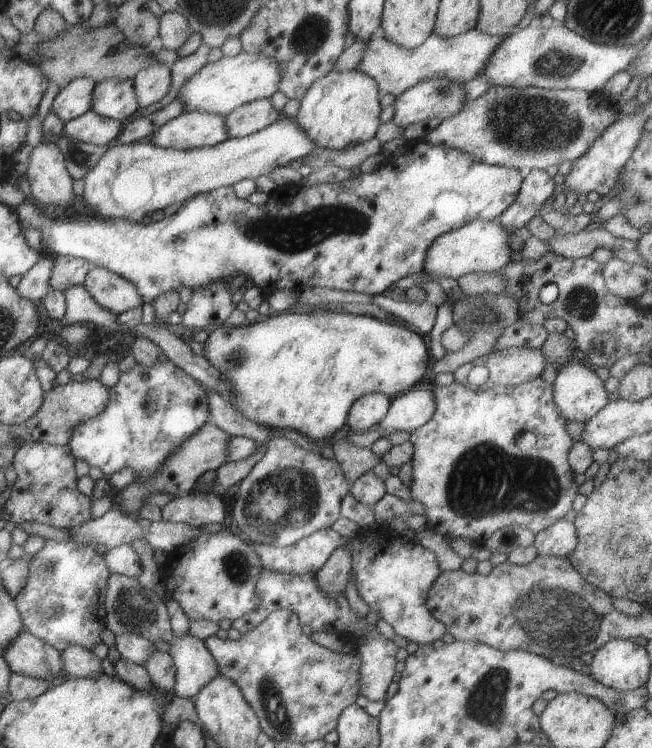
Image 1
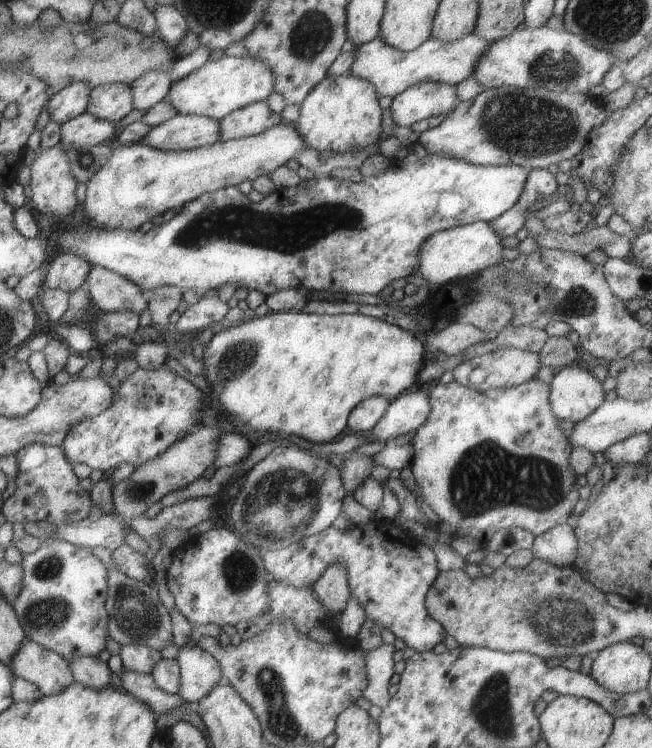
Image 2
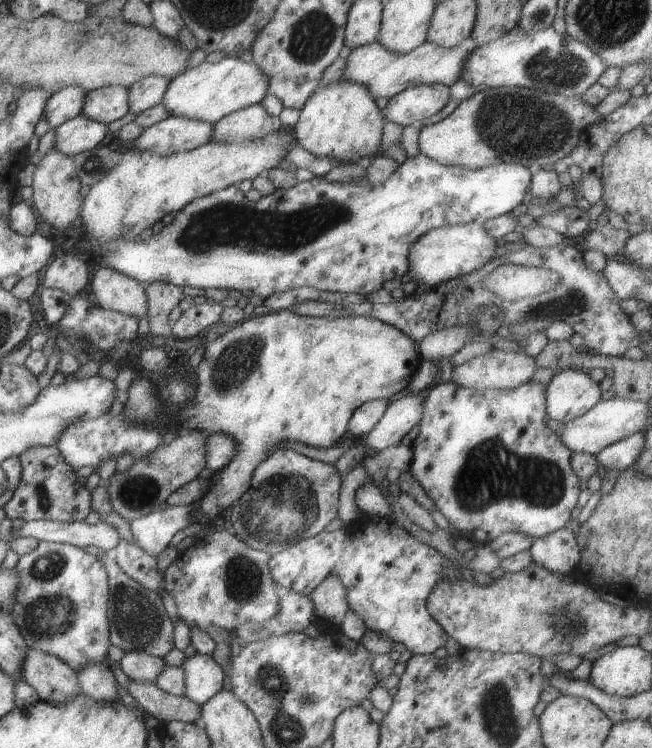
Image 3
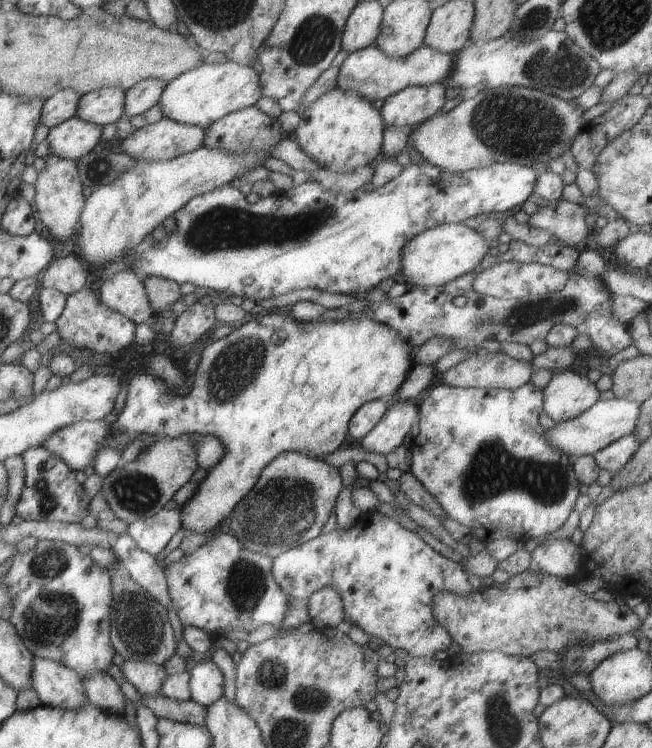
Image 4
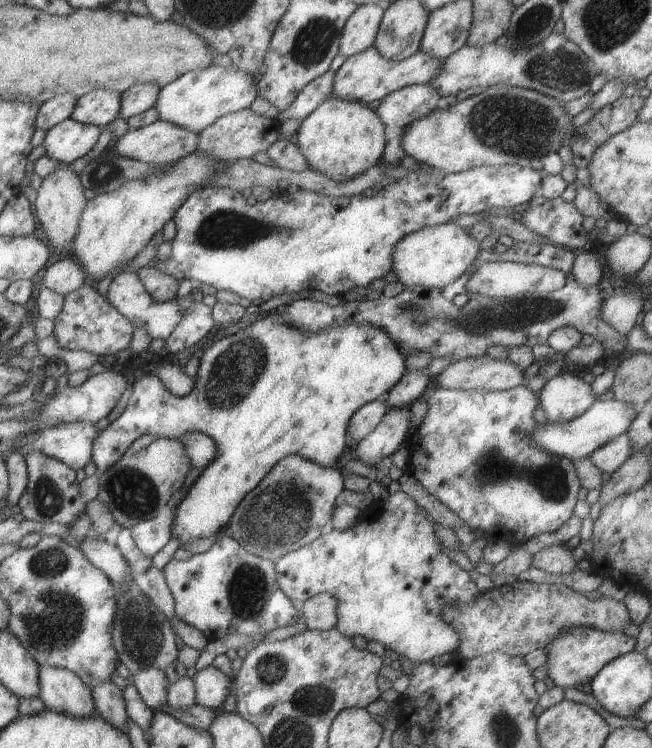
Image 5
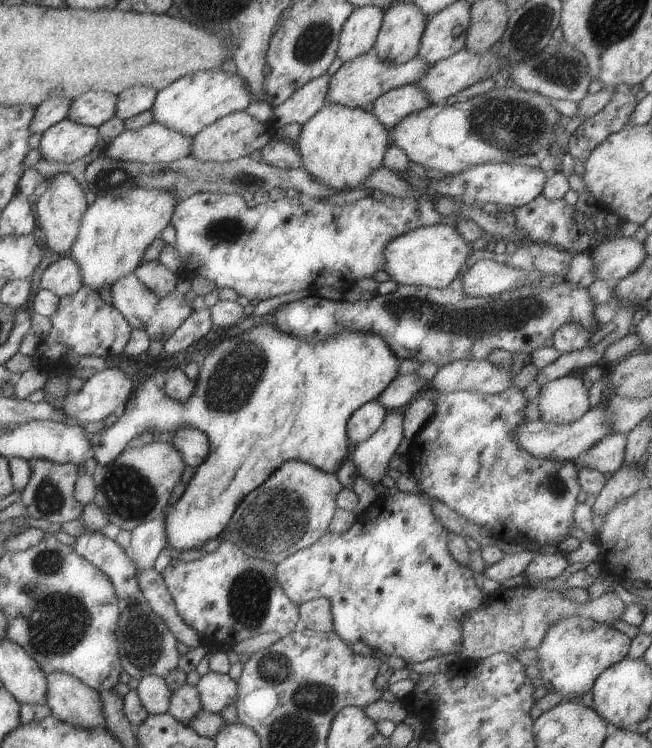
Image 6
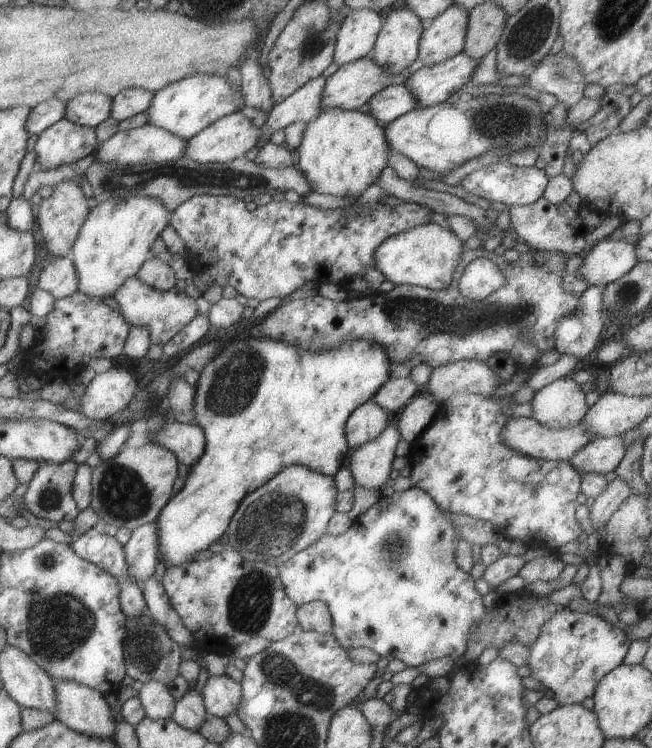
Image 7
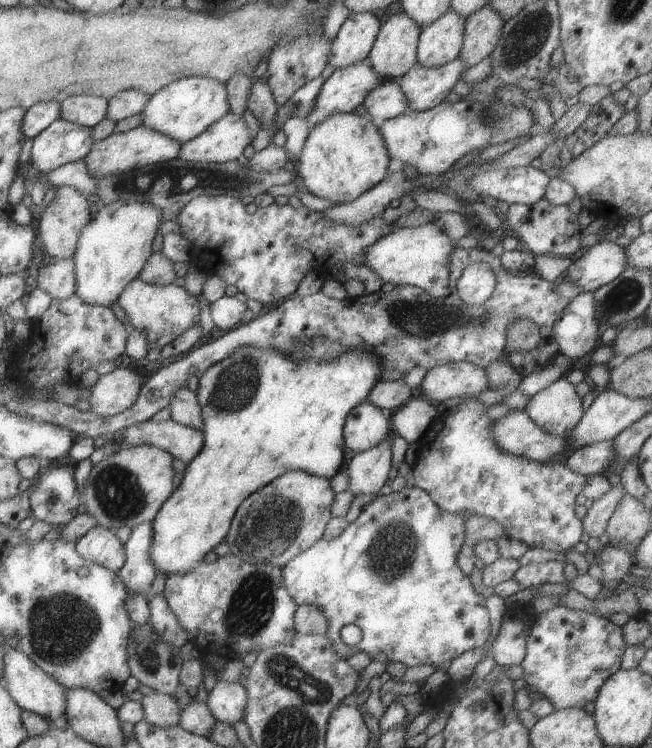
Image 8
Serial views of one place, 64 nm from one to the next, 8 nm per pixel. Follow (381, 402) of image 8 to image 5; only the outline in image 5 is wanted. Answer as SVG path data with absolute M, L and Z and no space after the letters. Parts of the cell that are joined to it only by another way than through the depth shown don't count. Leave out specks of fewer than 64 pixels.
M426 369L407 372L382 399L388 408L409 407L428 388L428 382L430 382L430 376Z

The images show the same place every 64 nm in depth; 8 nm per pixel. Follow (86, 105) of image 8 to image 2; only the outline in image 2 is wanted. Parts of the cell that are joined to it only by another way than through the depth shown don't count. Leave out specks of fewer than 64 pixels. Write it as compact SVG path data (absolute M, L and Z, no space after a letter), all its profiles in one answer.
M124 83L103 84L91 89L85 111L100 120L116 123L134 109L132 87Z

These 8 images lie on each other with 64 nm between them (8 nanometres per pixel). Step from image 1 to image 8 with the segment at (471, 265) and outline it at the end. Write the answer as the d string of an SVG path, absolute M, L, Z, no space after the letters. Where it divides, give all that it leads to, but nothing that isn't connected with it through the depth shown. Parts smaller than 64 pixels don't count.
M427 223L418 227L405 227L378 238L364 254L362 264L370 268L386 283L414 285L426 290L432 298L449 295L450 254L454 252L455 241L450 240L440 228Z

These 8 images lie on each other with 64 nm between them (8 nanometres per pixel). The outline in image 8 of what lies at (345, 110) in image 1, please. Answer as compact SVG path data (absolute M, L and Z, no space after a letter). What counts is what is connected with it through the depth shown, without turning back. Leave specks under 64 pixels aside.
M332 114L322 124L310 129L296 168L303 186L309 192L335 205L350 204L388 174L390 157L379 127L358 114Z

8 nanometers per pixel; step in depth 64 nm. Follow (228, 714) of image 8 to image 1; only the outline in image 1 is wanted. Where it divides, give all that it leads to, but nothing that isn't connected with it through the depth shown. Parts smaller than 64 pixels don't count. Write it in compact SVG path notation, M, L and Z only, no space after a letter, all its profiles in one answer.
M192 634L175 636L170 656L176 664L176 686L173 694L194 700L195 696L219 672L219 665L203 640Z

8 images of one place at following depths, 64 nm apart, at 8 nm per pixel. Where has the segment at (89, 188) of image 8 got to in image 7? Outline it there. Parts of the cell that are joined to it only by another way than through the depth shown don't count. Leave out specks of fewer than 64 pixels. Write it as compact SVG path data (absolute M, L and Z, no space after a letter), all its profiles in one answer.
M88 155L86 158L79 160L78 162L60 165L59 167L50 170L39 170L34 168L32 174L26 180L24 184L23 197L30 202L37 189L43 186L58 186L60 182L64 180L72 180L76 182L78 186L82 183L82 177L86 177L86 170L90 168L90 164L94 162L93 155Z

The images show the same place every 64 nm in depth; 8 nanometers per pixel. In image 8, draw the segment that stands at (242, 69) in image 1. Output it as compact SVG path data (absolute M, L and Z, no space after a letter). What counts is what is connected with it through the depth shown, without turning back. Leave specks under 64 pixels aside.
M203 76L184 77L160 88L156 94L150 95L146 108L141 112L142 126L185 143L196 138L203 130L230 111L225 84Z

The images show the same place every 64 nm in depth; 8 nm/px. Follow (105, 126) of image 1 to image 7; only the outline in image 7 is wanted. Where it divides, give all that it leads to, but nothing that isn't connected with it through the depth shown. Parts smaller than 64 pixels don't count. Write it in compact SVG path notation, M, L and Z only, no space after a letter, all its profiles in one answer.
M62 118L38 135L33 147L38 169L45 171L93 155L100 142L96 129Z

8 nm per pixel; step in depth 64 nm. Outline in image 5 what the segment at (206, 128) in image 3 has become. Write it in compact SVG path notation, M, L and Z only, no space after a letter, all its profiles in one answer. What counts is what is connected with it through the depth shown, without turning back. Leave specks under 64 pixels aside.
M157 119L142 128L129 130L122 138L118 138L114 154L120 158L129 158L150 164L170 165L196 151L198 138L200 136L196 132L190 132L186 128L180 128L180 126L174 126L174 124Z

